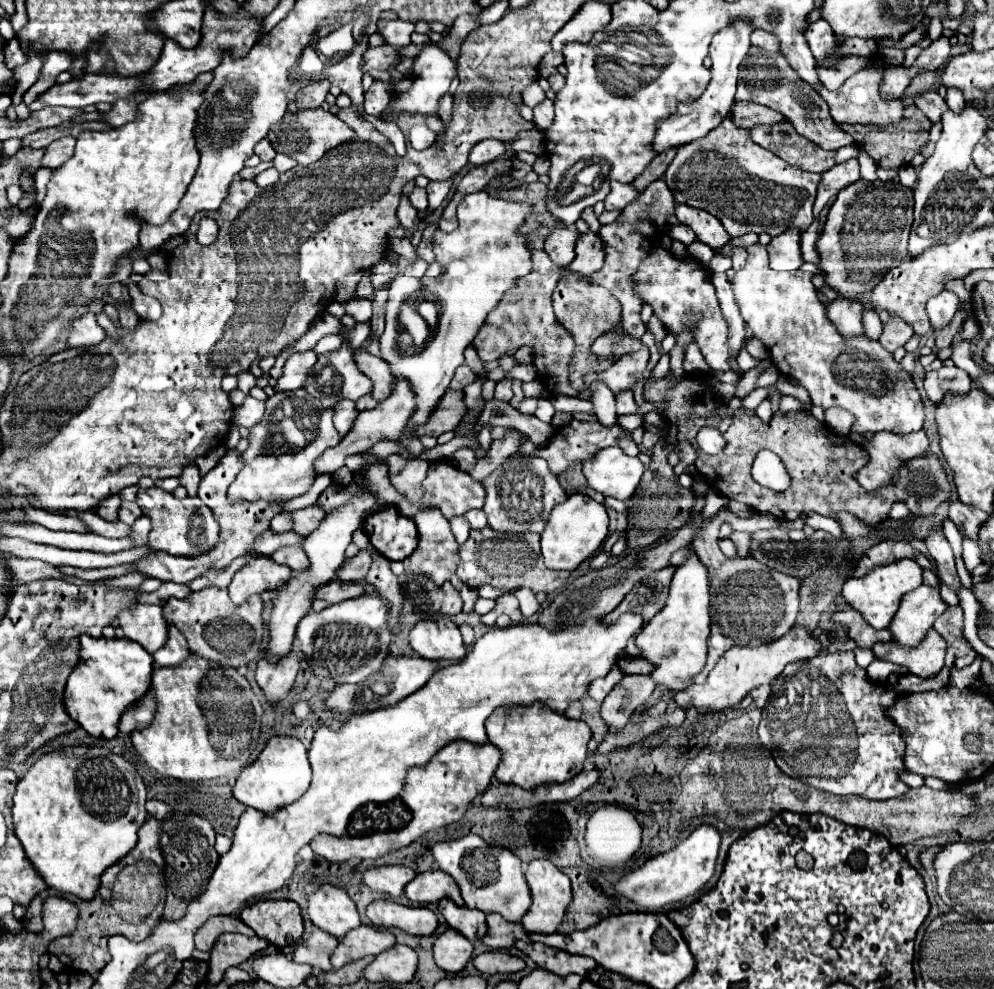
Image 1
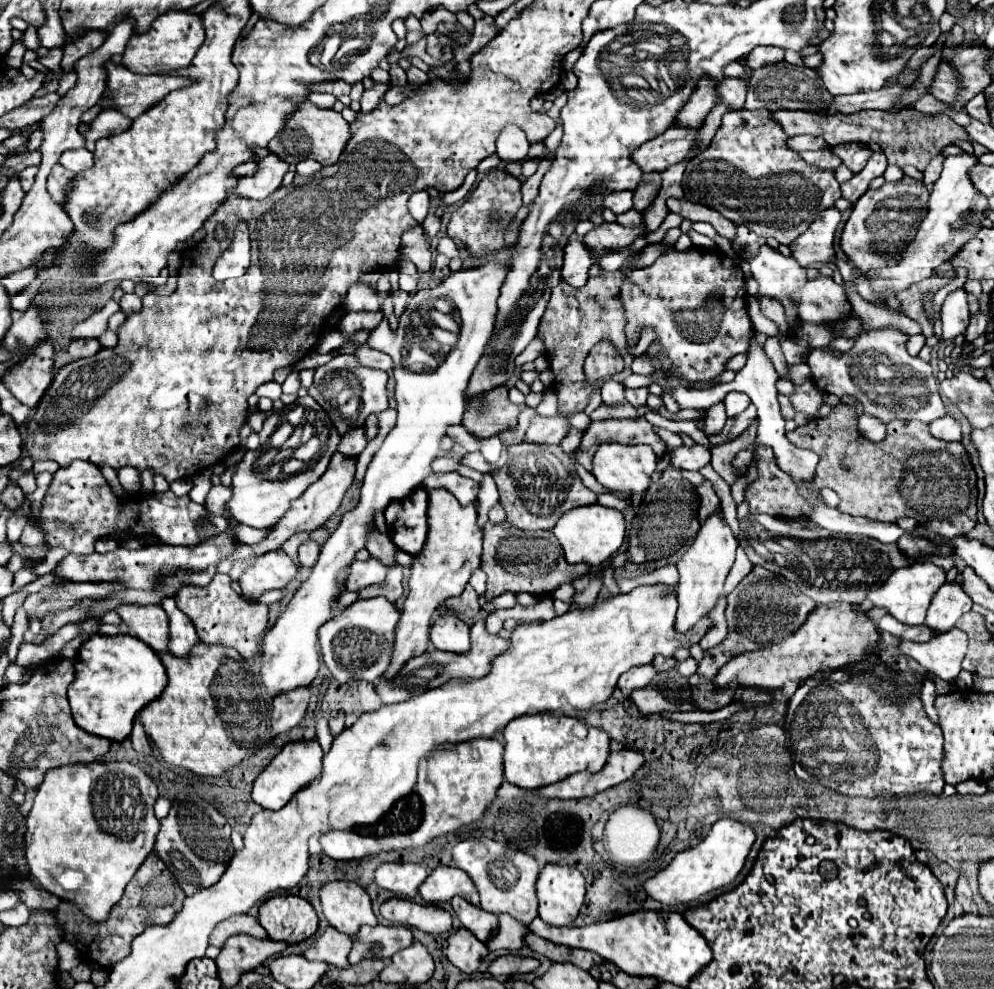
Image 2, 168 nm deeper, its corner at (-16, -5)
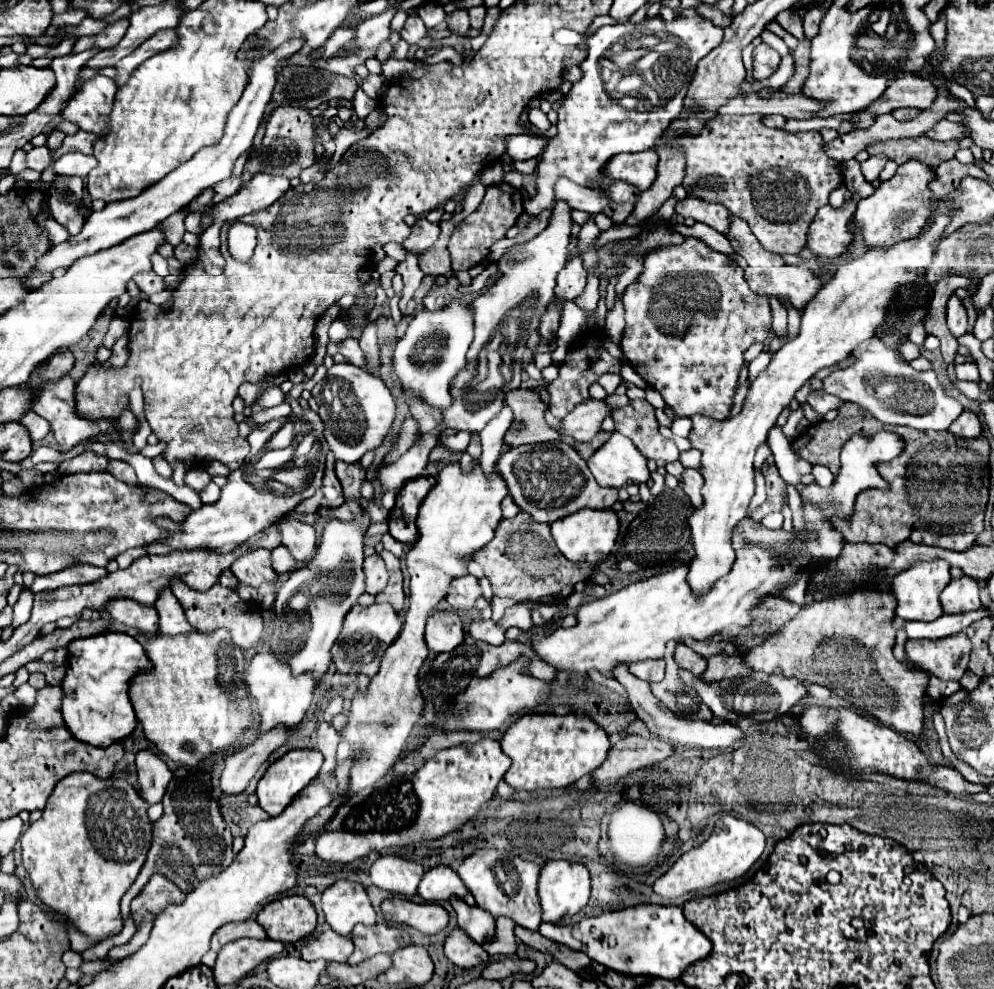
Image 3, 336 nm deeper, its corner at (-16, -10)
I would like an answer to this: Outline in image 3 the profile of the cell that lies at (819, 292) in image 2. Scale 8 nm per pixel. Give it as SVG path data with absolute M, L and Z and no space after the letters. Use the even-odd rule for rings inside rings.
M788 264L780 268L766 268L764 272L762 268L748 266L744 278L756 294L776 296L776 298L788 296L798 312L804 310L808 300L812 300L822 286L820 276L816 276L814 272Z

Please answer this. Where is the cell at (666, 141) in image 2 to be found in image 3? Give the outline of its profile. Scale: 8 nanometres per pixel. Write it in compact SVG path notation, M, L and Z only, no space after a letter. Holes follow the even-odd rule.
M644 150L636 154L616 154L612 162L608 162L608 178L622 180L638 190L648 190L656 178L658 154L654 150Z

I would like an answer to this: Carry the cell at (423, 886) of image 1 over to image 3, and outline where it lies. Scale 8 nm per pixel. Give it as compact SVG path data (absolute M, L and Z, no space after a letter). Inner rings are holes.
M450 866L430 868L418 886L418 894L428 902L438 902L438 900L448 900L450 896L460 896L466 904L470 906L474 904L472 894L468 892L460 876Z

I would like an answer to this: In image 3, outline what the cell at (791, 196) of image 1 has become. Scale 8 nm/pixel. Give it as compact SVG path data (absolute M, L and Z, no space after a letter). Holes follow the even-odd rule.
M746 114L746 116L714 116L706 122L704 130L700 130L698 136L688 136L688 134L680 134L680 130L676 130L676 134L662 134L660 136L660 142L672 142L672 146L680 146L680 150L684 150L684 156L686 156L686 168L684 168L684 182L682 186L686 190L690 190L688 194L692 196L698 196L706 202L718 202L718 204L724 204L730 214L736 214L740 218L744 218L746 222L750 222L750 230L754 232L754 236L760 240L760 244L770 250L770 252L776 252L776 254L800 254L802 248L806 246L806 232L808 232L808 226L812 222L812 218L816 216L816 210L820 206L826 206L828 204L828 194L836 188L842 186L842 166L840 162L832 162L832 158L828 158L824 154L824 140L820 136L820 132L798 132L798 134L790 134L790 132L784 132L780 128L768 128L760 122L760 114Z

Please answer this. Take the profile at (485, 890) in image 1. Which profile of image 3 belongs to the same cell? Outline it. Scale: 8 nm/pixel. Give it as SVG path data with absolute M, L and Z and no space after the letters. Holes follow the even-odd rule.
M478 850L468 856L456 872L466 884L466 888L474 894L476 904L482 910L490 912L492 916L508 916L528 930L538 930L542 922L542 910L536 890L540 872L538 864L500 850Z

